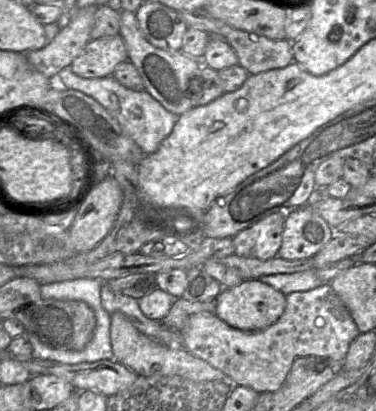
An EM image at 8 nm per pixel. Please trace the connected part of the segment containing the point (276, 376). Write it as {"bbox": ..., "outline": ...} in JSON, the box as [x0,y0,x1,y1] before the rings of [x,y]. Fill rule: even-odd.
{"bbox":[180,283,360,393],"outline":[[[329,283],[308,291],[287,294],[286,307],[281,317],[261,331],[242,331],[230,326],[215,313],[199,312],[189,318],[180,332],[183,348],[189,353],[222,371],[234,386],[249,387],[258,393],[279,390],[297,358],[317,355],[343,361],[351,342],[360,334],[348,308]]]}

